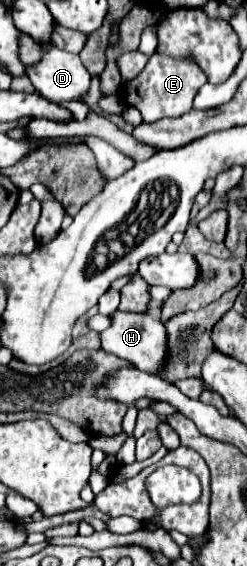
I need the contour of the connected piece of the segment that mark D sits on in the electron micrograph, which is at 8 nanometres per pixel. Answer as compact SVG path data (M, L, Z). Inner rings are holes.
M44 44L44 58L26 68L36 92L50 102L80 100L90 88L90 74L80 62L78 54L58 50L52 44Z

